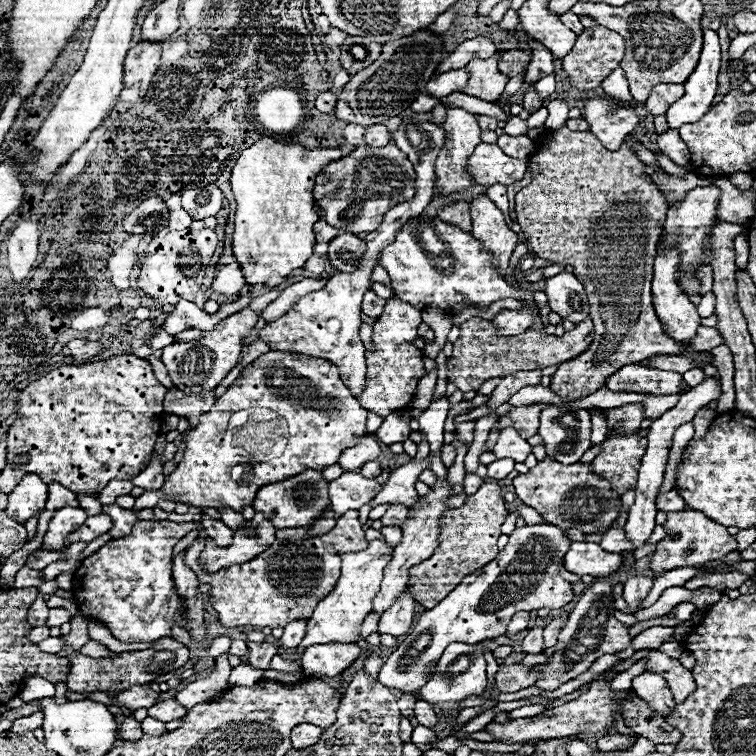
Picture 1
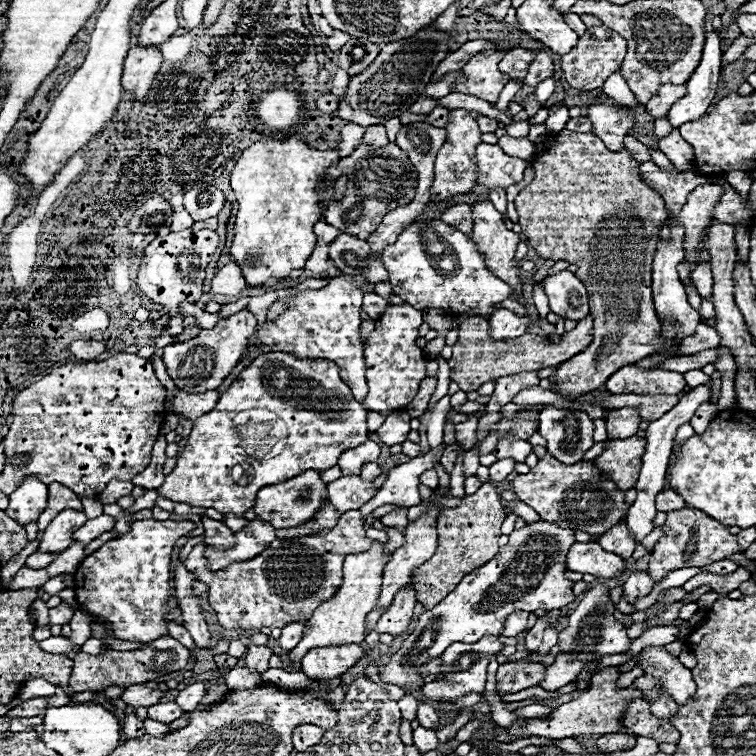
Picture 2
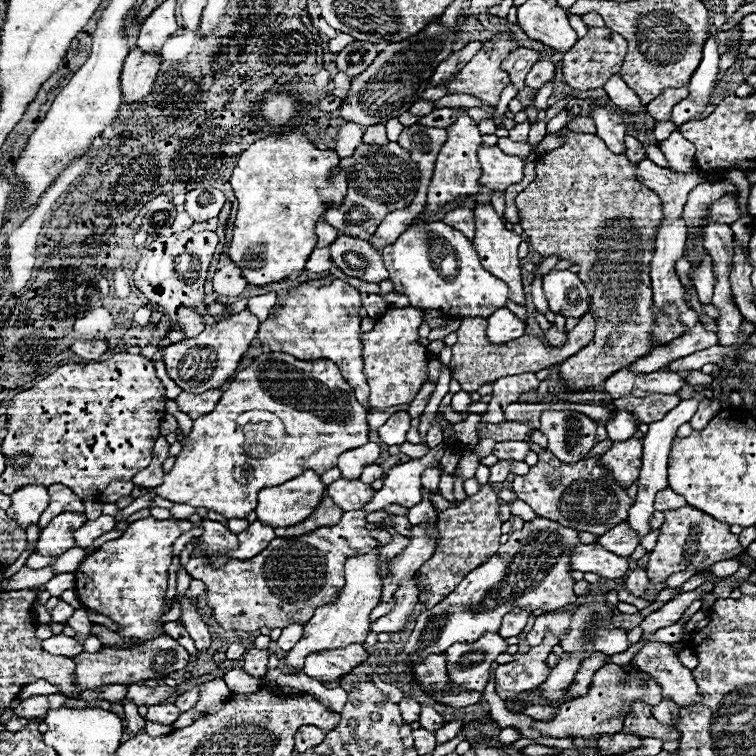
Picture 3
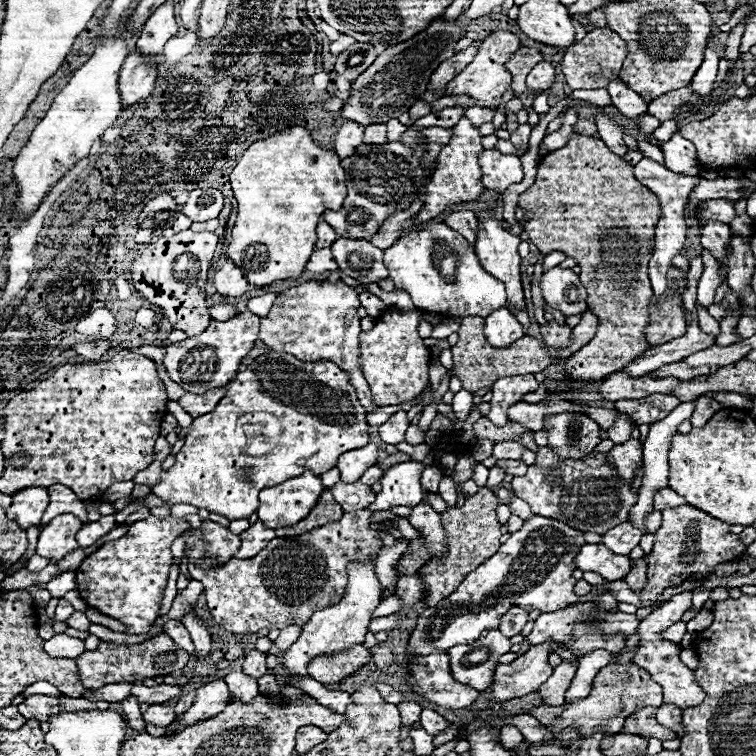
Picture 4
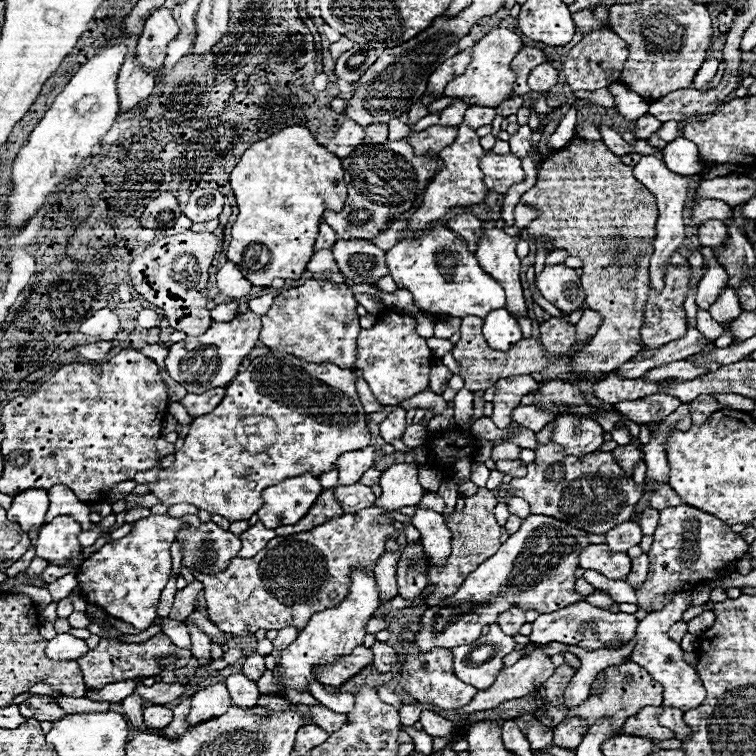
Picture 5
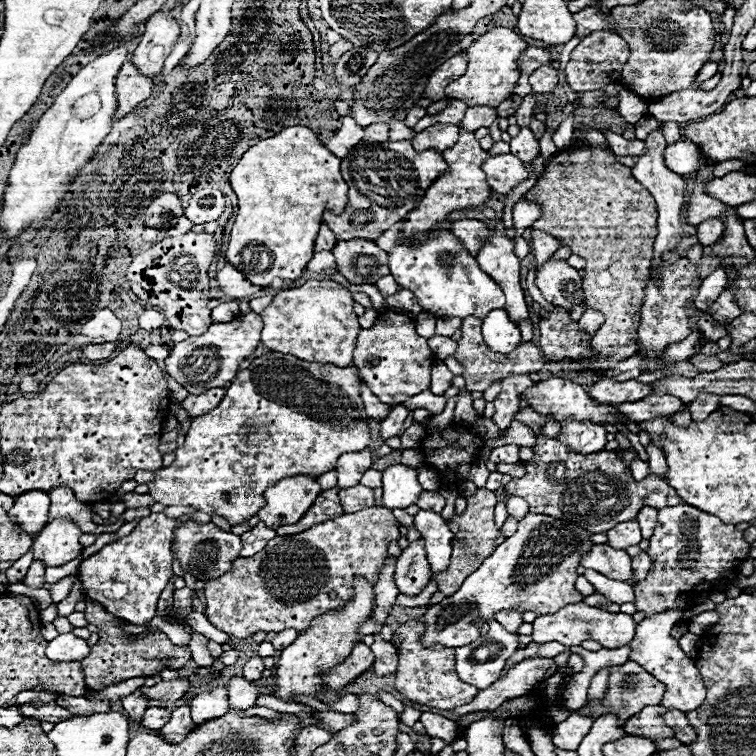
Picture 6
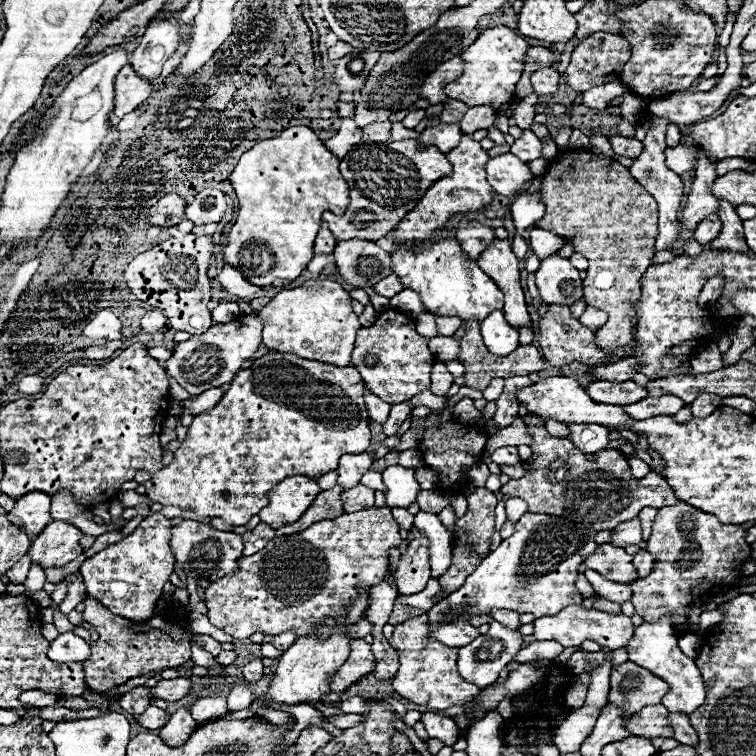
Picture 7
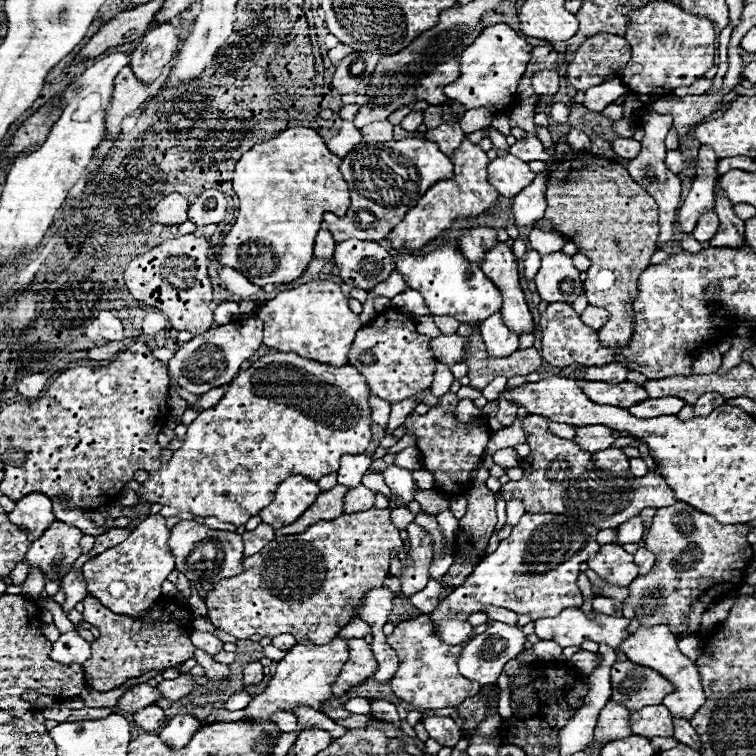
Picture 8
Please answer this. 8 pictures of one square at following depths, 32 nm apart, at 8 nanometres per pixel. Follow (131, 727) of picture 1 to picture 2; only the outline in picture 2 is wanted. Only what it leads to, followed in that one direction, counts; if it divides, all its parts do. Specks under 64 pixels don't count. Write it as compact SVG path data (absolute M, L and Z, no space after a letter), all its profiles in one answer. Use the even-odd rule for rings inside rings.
M130 706L126 708L126 718L124 718L124 722L122 722L122 736L124 736L126 740L134 740L134 738L138 738L138 736L144 734L142 720L138 720L134 712L136 712L136 710L132 710Z

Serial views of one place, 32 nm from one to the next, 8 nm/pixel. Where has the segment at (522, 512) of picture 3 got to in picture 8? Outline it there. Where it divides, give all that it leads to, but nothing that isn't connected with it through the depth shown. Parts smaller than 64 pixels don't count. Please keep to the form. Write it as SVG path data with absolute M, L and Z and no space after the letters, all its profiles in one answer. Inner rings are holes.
M508 500L508 502L506 502L506 512L508 512L508 524L510 524L510 526L518 524L518 520L522 518L522 514L526 512L524 502L522 502L522 500Z

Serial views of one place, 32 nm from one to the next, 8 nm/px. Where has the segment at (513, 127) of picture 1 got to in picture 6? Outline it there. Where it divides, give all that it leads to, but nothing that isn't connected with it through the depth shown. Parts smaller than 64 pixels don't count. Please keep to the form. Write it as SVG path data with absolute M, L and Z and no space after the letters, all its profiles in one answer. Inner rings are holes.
M520 128L520 134L510 140L510 148L512 148L512 154L518 156L522 162L534 160L536 156L540 156L538 142L534 140L534 134L530 128Z

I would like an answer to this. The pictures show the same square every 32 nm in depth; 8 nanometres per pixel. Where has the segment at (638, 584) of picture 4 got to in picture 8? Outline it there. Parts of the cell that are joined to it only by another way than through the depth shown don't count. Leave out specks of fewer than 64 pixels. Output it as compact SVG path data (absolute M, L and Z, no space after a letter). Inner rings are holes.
M638 548L638 552L634 554L634 564L640 568L640 576L644 576L654 566L654 554L648 552L646 548Z

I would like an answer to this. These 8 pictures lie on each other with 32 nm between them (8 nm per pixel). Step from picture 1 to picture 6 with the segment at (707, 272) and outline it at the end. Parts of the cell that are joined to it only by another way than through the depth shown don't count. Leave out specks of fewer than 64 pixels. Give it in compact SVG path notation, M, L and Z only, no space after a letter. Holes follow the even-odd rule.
M724 268L712 270L712 272L702 280L702 284L700 284L700 288L698 288L698 296L696 296L696 300L694 300L696 308L698 308L698 310L708 310L708 308L714 304L714 300L720 296L720 292L726 288L726 284L728 284L728 276L726 276Z

